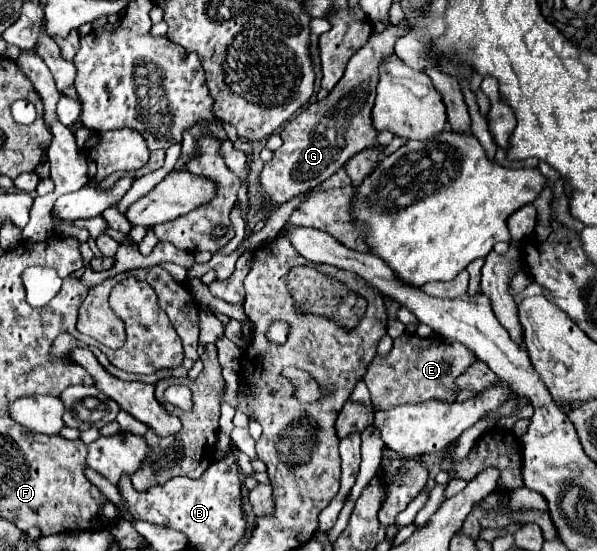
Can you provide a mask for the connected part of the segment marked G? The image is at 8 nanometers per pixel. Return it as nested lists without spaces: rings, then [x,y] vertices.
[[[393,25],[379,35],[371,35],[367,45],[349,59],[345,73],[335,89],[325,99],[311,103],[295,119],[285,123],[283,131],[279,133],[283,145],[275,151],[275,157],[265,163],[265,169],[259,177],[265,189],[261,209],[273,209],[293,199],[295,195],[315,189],[327,177],[337,173],[351,155],[375,145],[377,133],[371,129],[371,105],[375,101],[375,85],[379,81],[377,67],[383,53],[393,51],[395,37],[399,37],[403,29],[403,25]]]

